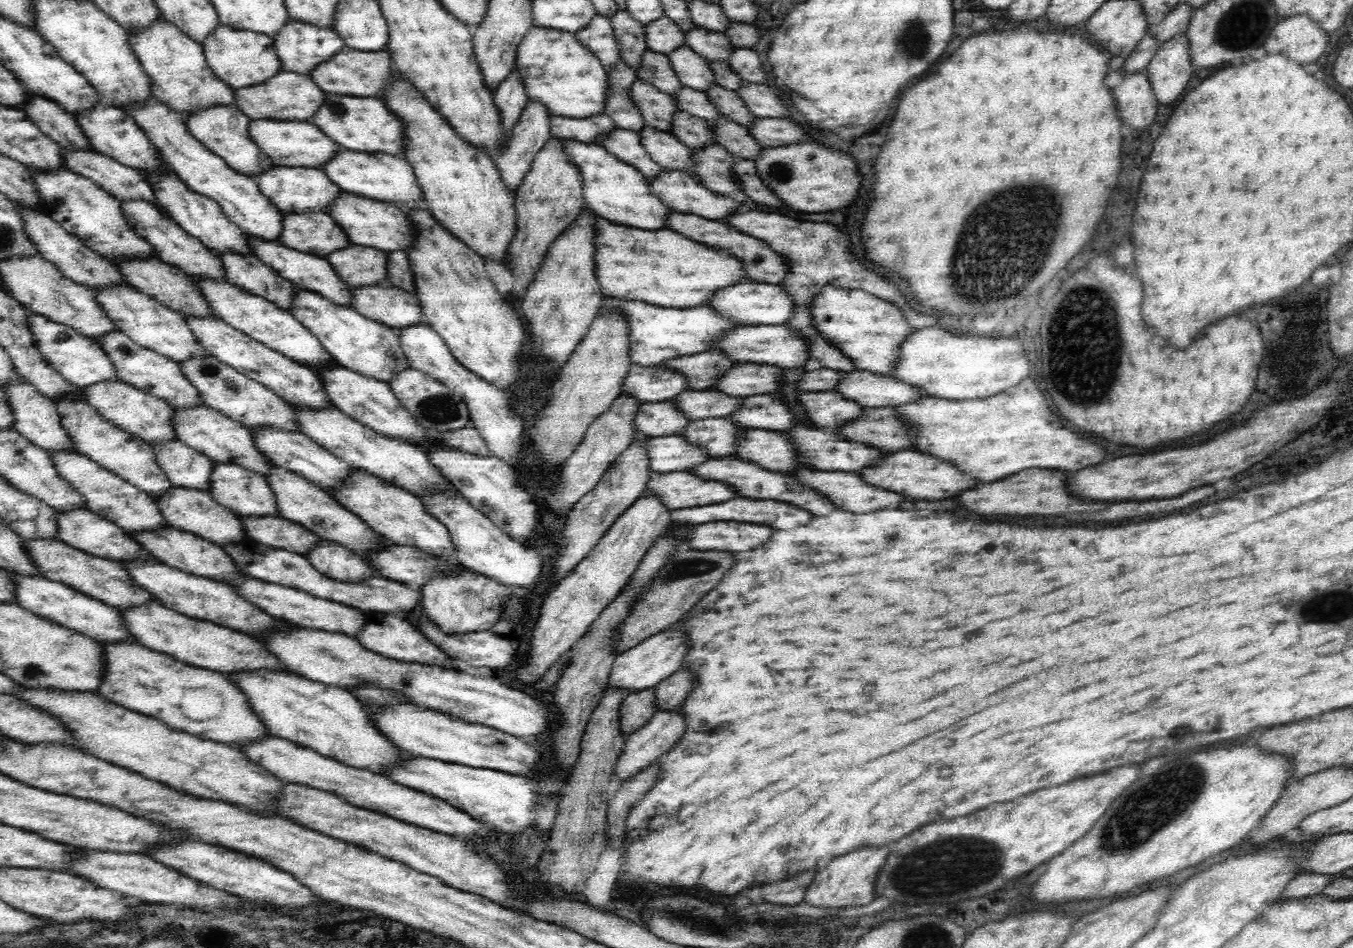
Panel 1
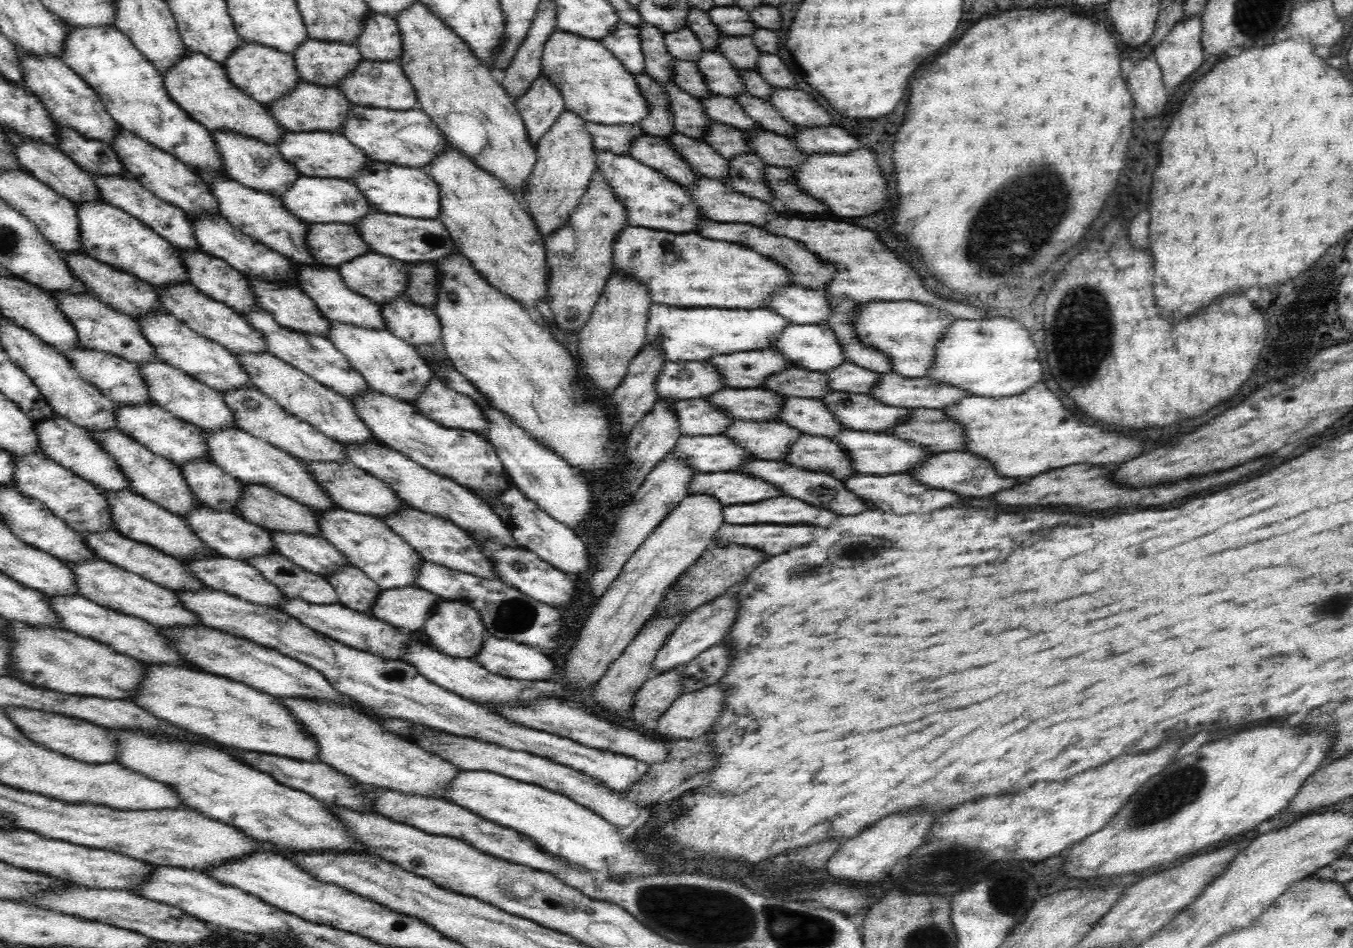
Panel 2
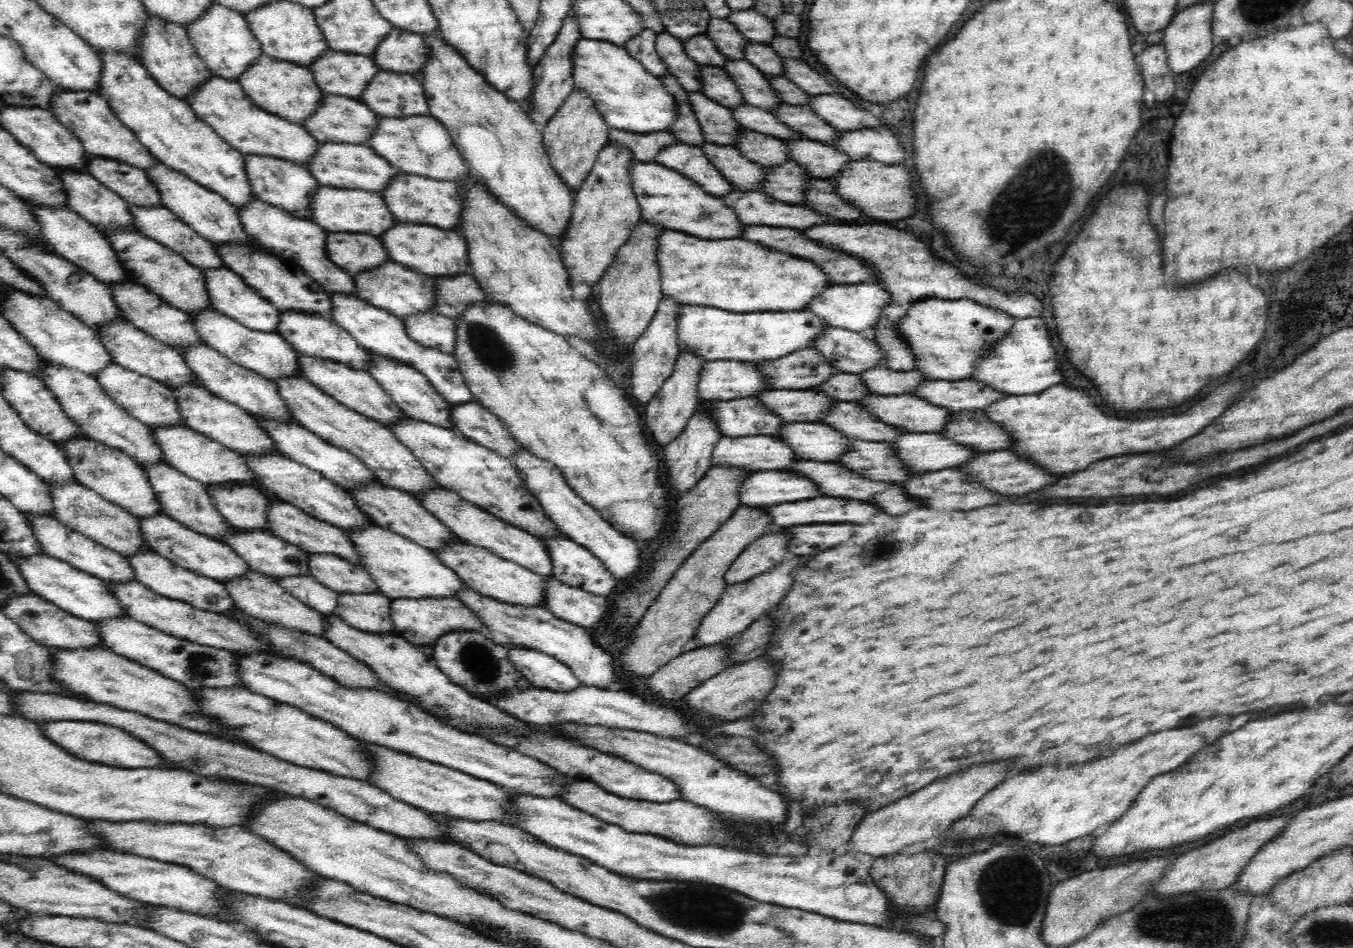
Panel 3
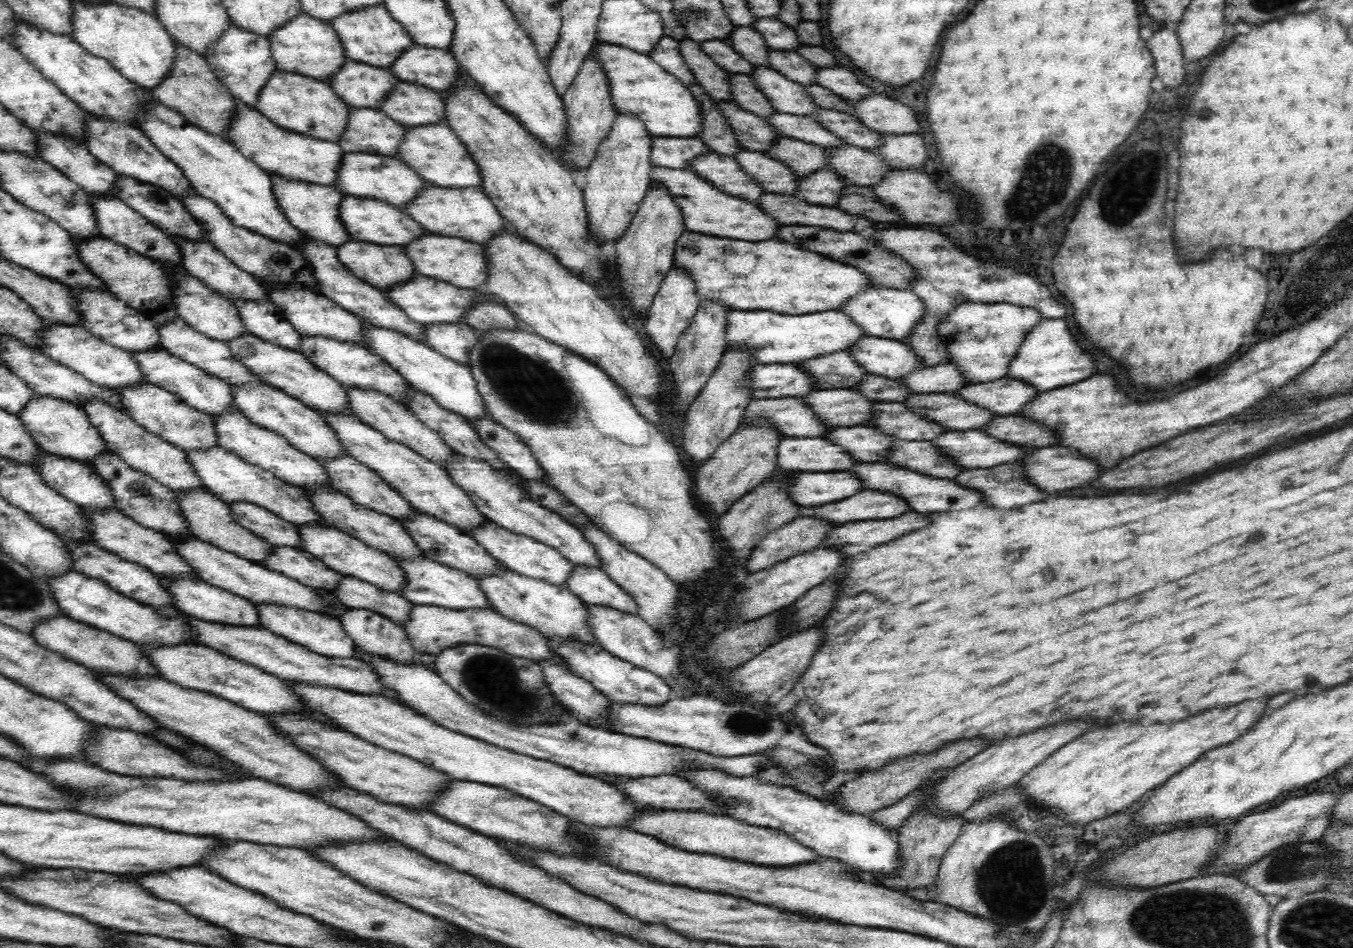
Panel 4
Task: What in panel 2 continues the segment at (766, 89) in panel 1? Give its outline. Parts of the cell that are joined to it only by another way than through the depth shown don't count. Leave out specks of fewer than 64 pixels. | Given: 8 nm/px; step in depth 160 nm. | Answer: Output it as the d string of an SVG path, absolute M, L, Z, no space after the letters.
M776 89L768 101L778 115L792 124L804 127L837 125L826 108L801 89Z

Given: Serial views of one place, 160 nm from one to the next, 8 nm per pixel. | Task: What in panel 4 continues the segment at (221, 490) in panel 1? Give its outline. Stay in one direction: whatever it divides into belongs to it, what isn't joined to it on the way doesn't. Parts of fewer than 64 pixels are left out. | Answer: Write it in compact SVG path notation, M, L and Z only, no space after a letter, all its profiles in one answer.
M302 525L298 526L298 531L303 549L319 558L323 563L328 563L332 570L340 574L358 577L358 580L368 581L368 583L374 584L386 592L394 592L402 596L402 588L407 584L405 572L399 568L399 563L390 559L387 554L375 548L370 548L361 540L334 527Z

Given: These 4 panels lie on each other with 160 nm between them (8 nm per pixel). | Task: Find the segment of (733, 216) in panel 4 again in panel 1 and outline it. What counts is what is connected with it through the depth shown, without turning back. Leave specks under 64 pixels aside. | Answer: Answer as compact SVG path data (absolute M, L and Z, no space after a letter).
M563 139L562 142L570 155L570 162L582 170L584 208L616 225L653 231L668 229L668 218L675 212L652 193L649 180L638 168L618 161L602 146L572 139Z

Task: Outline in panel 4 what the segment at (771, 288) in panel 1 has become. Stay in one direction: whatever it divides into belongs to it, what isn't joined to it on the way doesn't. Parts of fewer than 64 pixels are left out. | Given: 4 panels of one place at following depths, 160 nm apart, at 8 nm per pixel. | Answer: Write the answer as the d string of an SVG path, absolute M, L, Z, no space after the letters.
M878 287L850 299L843 306L843 311L870 337L906 342L913 328L923 319L925 306L911 290Z

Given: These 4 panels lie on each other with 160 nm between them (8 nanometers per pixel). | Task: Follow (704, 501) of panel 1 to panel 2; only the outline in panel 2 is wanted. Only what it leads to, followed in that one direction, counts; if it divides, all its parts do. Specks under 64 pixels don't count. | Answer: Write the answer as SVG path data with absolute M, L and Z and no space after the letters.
M728 470L726 472L696 473L689 484L689 494L698 492L714 494L723 506L754 504L778 498L778 492L770 488L770 484L762 484L762 480L750 480L748 474L741 471Z

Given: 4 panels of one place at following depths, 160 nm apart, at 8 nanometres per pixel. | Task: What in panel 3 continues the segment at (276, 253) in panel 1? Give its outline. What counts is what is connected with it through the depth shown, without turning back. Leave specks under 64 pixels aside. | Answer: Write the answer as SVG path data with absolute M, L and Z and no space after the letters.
M338 294L329 296L331 296L331 303L333 304L331 311L333 320L348 331L363 349L374 353L374 355L386 356L388 359L394 359L394 362L406 363L406 365L414 367L416 371L426 376L436 392L450 406L474 401L473 394L467 387L466 381L459 371L458 361L453 354L440 352L435 348L426 348L414 342L407 335L403 319L394 316L394 313L376 308L354 296L339 296Z

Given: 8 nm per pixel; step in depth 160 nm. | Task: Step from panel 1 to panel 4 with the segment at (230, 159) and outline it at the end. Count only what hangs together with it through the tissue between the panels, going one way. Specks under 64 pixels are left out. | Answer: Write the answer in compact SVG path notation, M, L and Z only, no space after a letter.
M271 176L271 180L274 185L272 191L274 191L275 200L292 227L298 228L310 238L332 245L335 249L351 240L351 236L346 232L346 226L342 225L341 200L344 195L341 192L327 188L326 185L307 184L307 182L303 184L303 182L285 180L279 176Z

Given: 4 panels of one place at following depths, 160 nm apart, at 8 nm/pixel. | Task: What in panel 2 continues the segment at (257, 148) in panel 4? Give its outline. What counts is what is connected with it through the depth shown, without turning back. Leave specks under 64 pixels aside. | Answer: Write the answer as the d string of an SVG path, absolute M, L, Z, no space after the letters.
M190 50L178 60L178 64L170 68L163 76L163 86L167 94L190 118L203 124L210 132L232 131L240 135L254 137L265 144L277 147L282 136L288 132L269 114L269 110L258 104L256 100L245 95L227 78L220 62L214 62L204 53Z

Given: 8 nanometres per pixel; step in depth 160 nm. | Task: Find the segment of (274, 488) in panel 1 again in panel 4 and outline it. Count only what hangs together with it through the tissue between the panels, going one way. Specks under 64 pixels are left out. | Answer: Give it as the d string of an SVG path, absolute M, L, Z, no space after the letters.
M429 558L398 560L398 563L407 580L406 586L402 588L402 597L414 605L440 605L449 609L494 609L476 579L465 572Z

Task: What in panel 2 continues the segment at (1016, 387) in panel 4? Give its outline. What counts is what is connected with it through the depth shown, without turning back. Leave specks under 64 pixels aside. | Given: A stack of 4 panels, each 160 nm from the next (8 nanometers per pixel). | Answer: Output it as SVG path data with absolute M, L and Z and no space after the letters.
M894 371L882 373L879 383L869 394L890 406L910 409L945 410L958 400L973 395L951 384L937 382L929 377L906 378Z

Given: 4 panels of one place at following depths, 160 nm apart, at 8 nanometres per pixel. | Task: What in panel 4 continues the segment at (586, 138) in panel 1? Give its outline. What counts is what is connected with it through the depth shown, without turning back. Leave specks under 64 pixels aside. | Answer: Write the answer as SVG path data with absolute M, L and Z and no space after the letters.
M654 137L653 142L651 157L654 167L688 170L698 156L712 154L710 147L706 147L699 137Z

